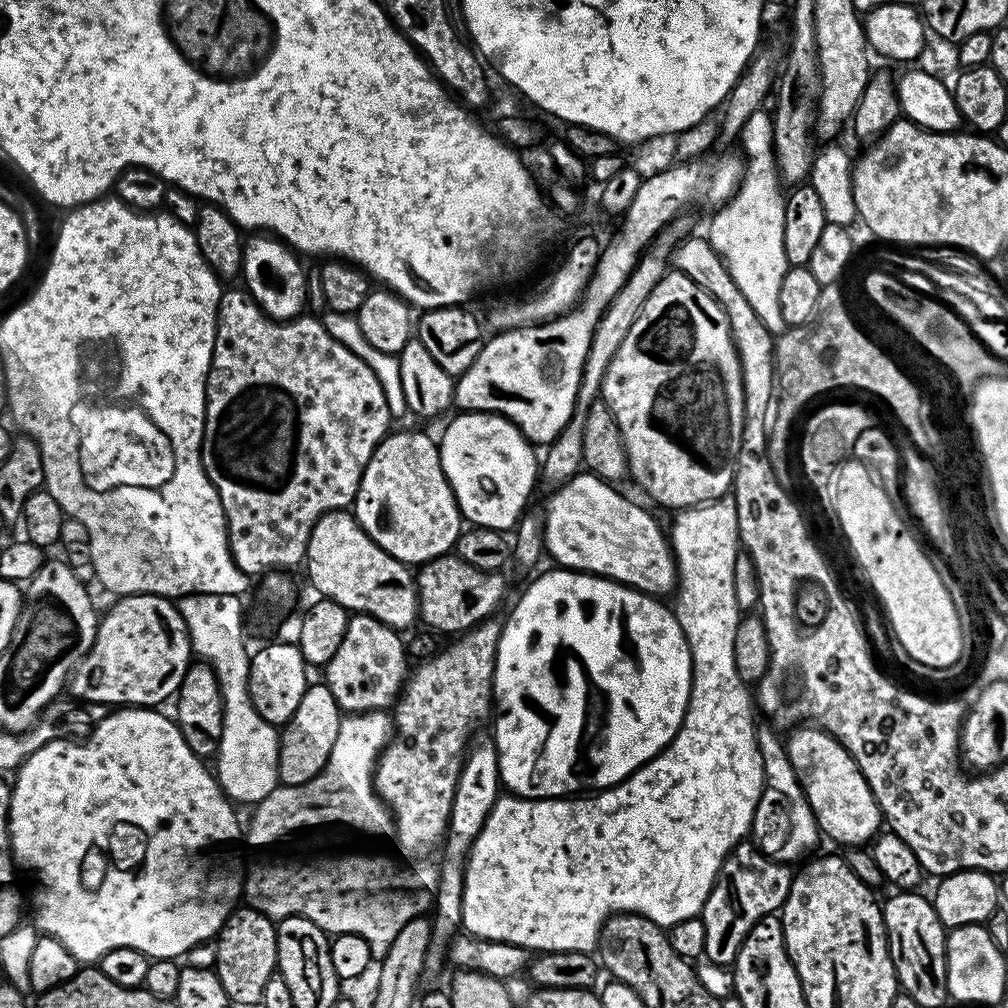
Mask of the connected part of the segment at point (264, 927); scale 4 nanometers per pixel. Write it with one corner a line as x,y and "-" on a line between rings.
241,906
233,907
224,924
215,937
216,964
214,971
226,986
226,994
233,1005
259,1005
264,998
266,982
277,975
276,959
278,958
278,942
276,941
277,921
260,912
257,908

